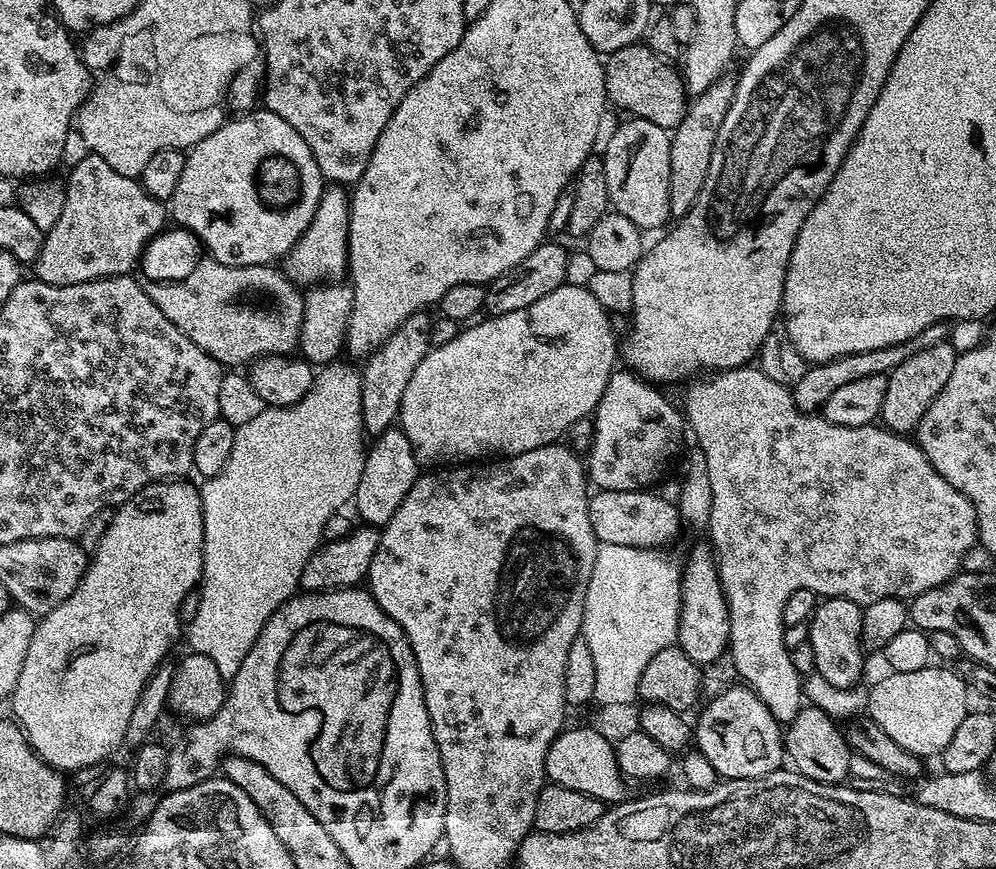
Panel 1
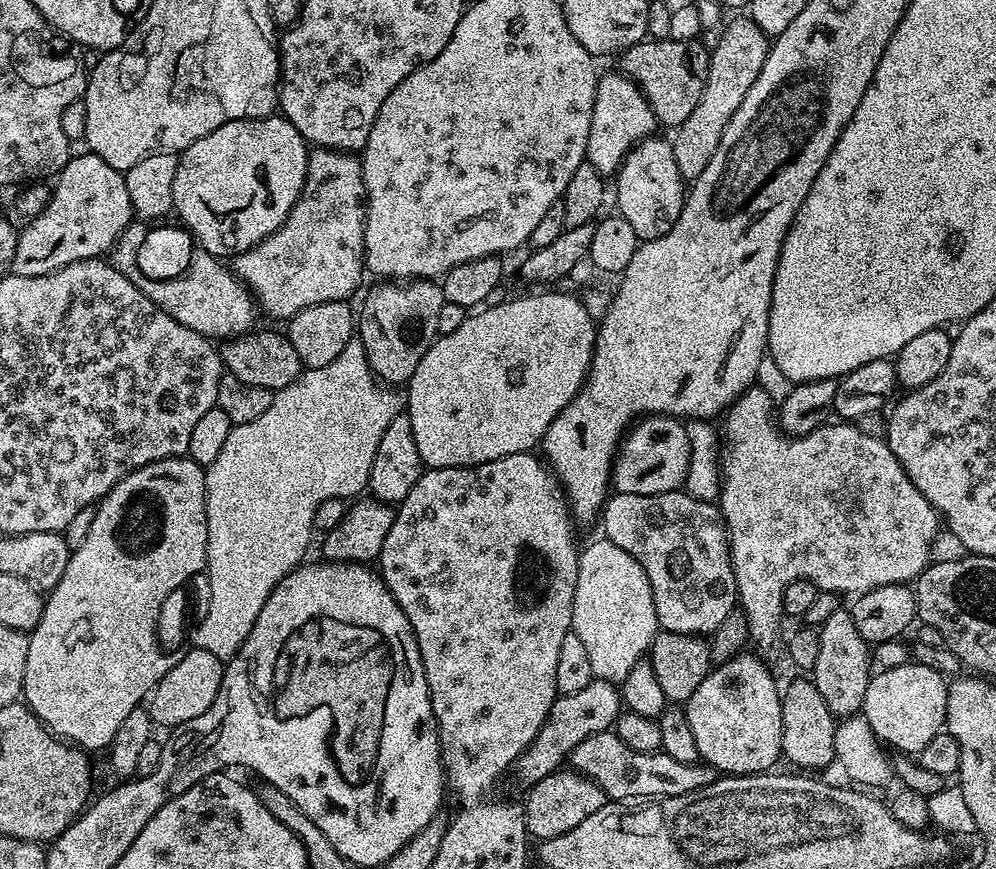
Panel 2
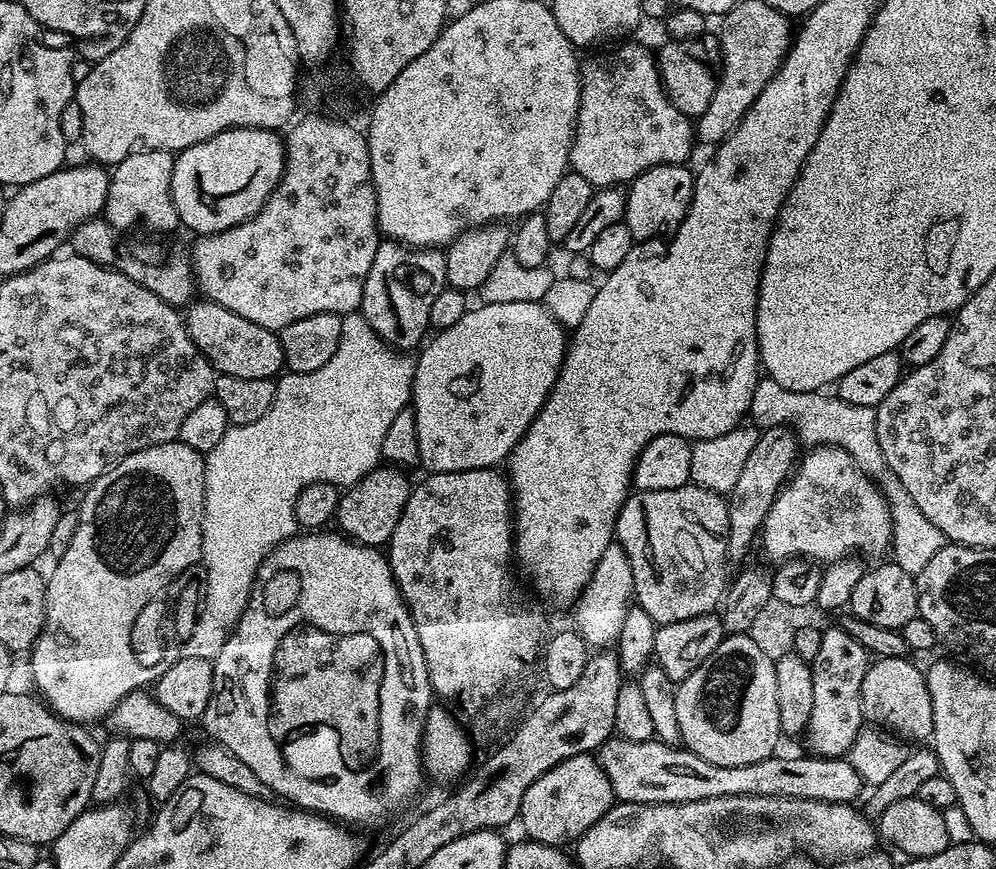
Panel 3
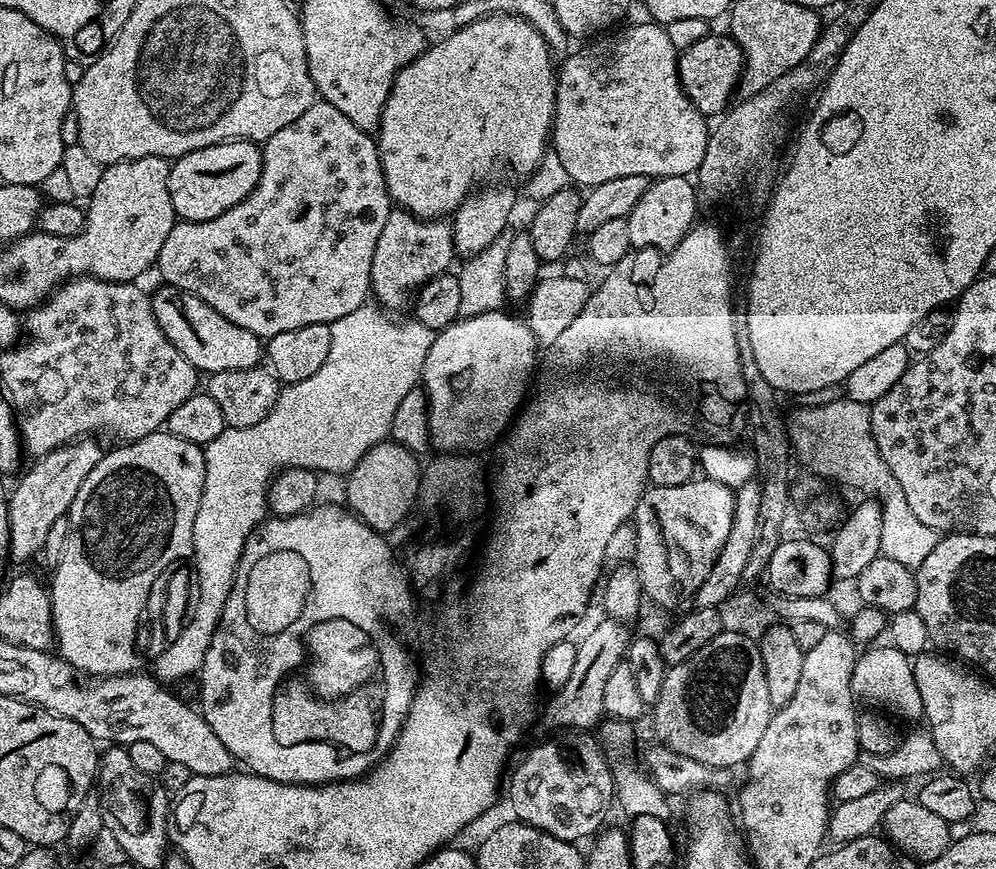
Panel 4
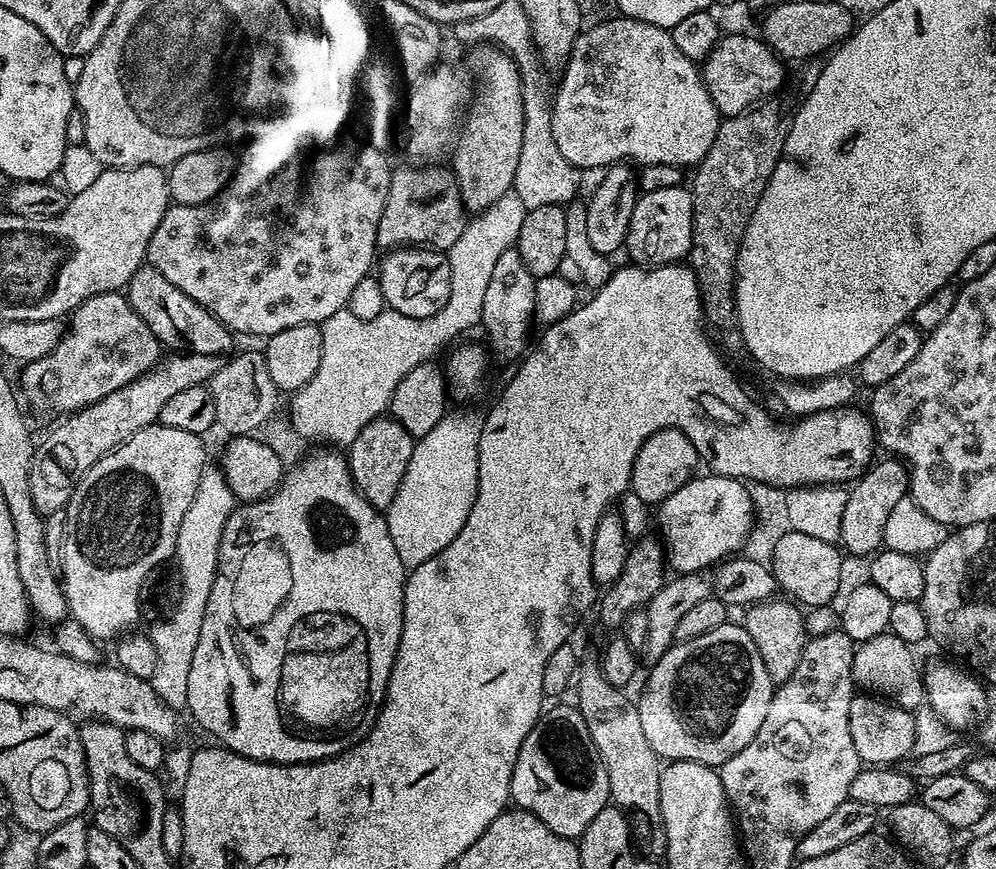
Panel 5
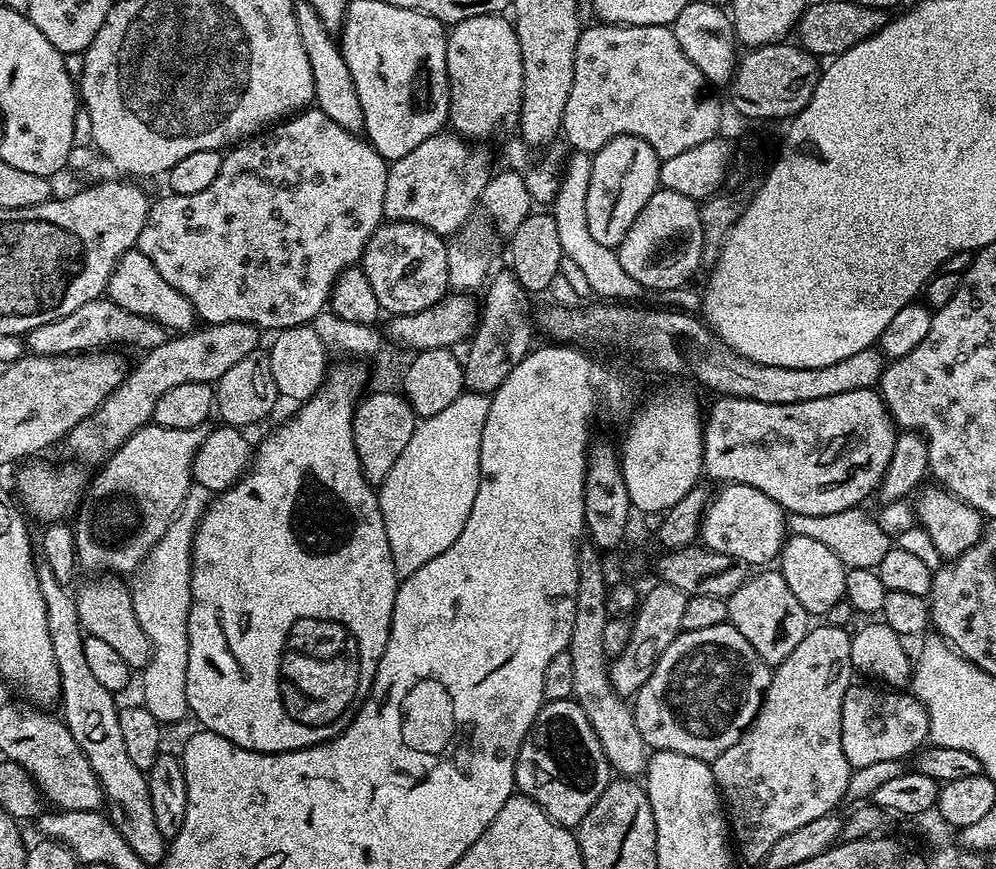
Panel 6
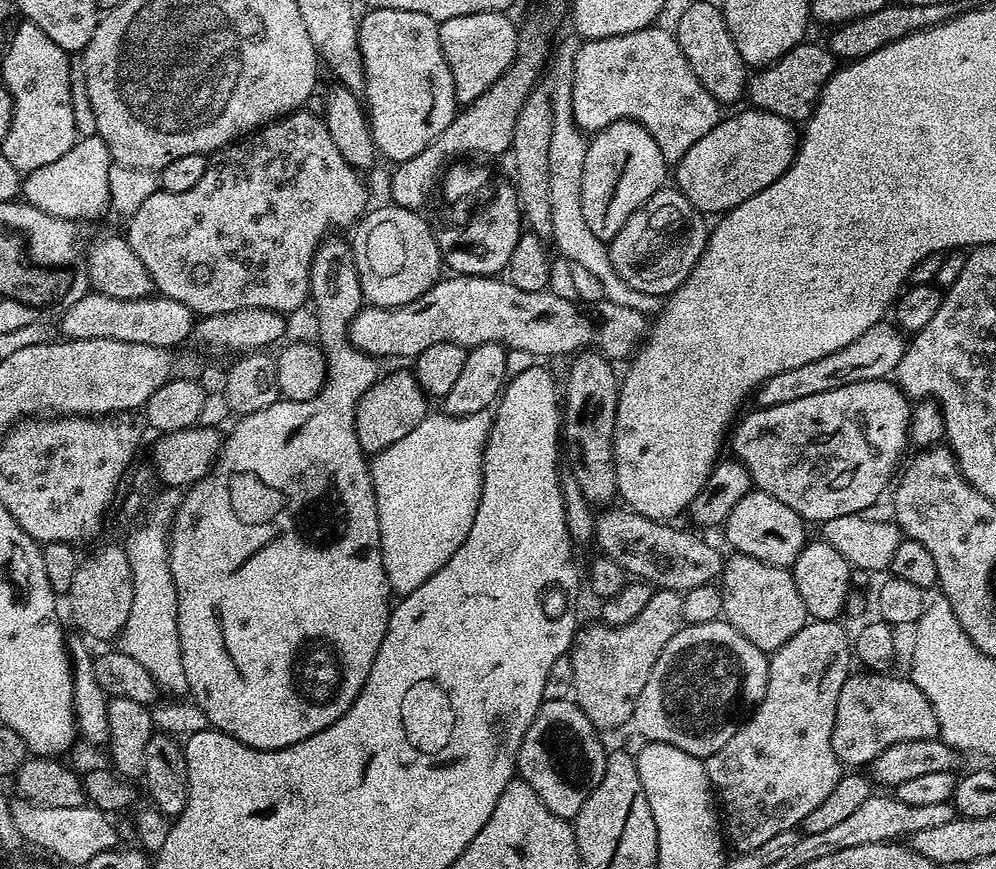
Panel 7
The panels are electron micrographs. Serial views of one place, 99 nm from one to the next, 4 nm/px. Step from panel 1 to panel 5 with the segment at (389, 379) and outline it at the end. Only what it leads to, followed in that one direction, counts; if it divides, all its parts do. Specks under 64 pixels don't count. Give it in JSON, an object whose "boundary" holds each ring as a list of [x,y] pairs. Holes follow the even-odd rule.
{"boundary":[[[440,166],[397,167],[392,174],[390,194],[386,194],[386,206],[378,222],[376,247],[380,250],[419,246],[447,250],[458,242],[466,223],[464,203],[459,194],[440,196],[450,188],[450,176]]]}

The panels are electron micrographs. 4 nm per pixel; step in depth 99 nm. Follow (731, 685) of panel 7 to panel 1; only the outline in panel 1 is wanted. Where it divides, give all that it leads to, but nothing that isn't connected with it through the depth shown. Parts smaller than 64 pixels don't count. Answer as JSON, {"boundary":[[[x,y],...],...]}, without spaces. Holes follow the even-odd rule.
{"boundary":[[[733,686],[707,701],[704,709],[699,709],[700,717],[694,720],[694,744],[720,778],[724,780],[749,780],[750,778],[762,778],[771,772],[781,771],[785,763],[784,732],[782,726],[770,714],[768,707],[758,698],[758,694],[747,686]]]}

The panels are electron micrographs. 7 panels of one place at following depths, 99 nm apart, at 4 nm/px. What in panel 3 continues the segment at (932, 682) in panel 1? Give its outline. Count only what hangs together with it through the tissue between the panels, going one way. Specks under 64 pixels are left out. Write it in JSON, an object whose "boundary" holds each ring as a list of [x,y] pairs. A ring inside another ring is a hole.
{"boundary":[[[879,657],[869,663],[866,678],[862,678],[860,702],[865,717],[872,720],[881,729],[903,738],[905,741],[927,741],[932,734],[934,722],[931,710],[930,690],[927,689],[927,678],[919,668],[911,664],[911,659],[905,657]],[[884,727],[884,728],[883,728]],[[892,731],[892,732],[891,732]],[[900,735],[900,736],[899,736]],[[905,736],[905,737],[904,737]]]}

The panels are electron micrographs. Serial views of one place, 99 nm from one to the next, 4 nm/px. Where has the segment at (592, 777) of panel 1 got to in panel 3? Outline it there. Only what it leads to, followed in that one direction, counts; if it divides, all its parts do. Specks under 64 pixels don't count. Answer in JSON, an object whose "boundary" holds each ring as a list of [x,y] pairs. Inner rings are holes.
{"boundary":[[[613,738],[607,740],[598,750],[598,759],[606,778],[610,778],[613,797],[625,804],[681,804],[694,802],[702,798],[722,798],[723,796],[797,796],[803,800],[818,800],[831,804],[852,804],[866,788],[864,780],[850,766],[846,758],[839,756],[780,756],[773,754],[762,762],[754,762],[750,766],[714,766],[714,762],[706,762],[706,758],[698,758],[698,754],[688,751],[683,746],[672,747],[657,738],[630,742]]]}

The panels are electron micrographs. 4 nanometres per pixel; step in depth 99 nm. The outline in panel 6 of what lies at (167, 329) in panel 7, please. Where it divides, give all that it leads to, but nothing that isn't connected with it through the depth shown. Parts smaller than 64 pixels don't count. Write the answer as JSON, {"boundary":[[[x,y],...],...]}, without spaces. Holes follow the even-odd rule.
{"boundary":[[[101,298],[86,302],[86,306],[78,306],[78,310],[74,310],[74,314],[66,314],[66,318],[46,322],[42,326],[27,332],[26,348],[33,356],[71,356],[73,354],[88,354],[93,350],[112,346],[108,344],[129,344],[132,348],[147,350],[154,346],[162,346],[165,338],[166,329],[158,322],[154,322],[150,318],[142,318],[142,314],[130,314],[130,310],[122,310],[122,306],[118,306],[113,300]]]}

